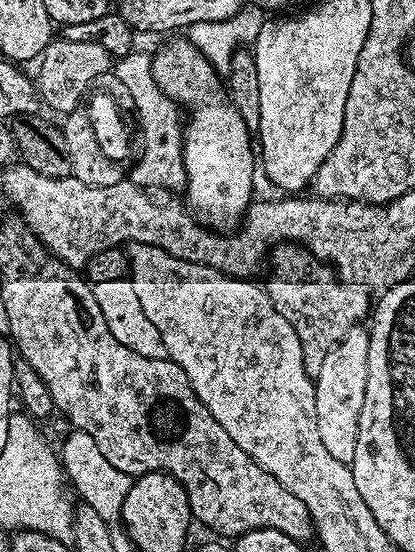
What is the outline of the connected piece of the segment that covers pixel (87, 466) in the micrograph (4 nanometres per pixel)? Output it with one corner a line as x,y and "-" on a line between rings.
71,429
63,437
62,448
58,455
64,472
72,482
79,494
83,497
83,503
94,508
94,512
106,521
110,534
116,534
116,530
125,530
121,516
122,504
125,503
126,495
132,487
133,477
118,470
114,464
107,460
106,456
98,449
94,438
85,430

